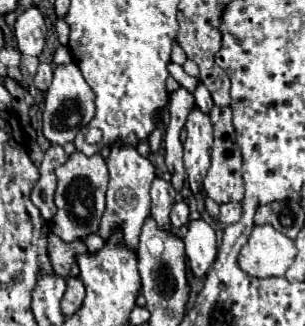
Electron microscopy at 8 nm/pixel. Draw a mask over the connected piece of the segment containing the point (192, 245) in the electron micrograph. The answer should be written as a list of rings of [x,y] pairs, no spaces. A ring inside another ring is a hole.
[[[191,220],[187,224],[187,234],[183,238],[189,266],[195,276],[203,276],[217,256],[217,236],[215,230],[203,220]]]

